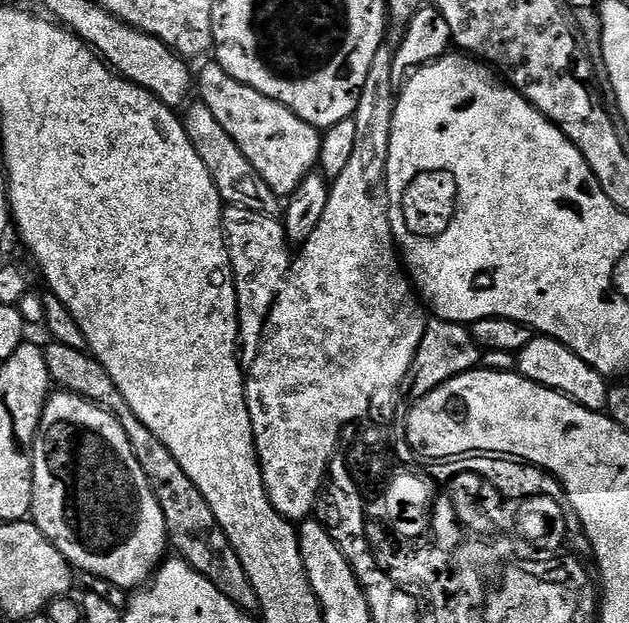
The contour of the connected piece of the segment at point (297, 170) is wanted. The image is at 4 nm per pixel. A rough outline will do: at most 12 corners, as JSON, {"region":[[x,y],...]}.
{"region":[[209,61],[198,99],[275,195],[319,164],[321,132]]}

